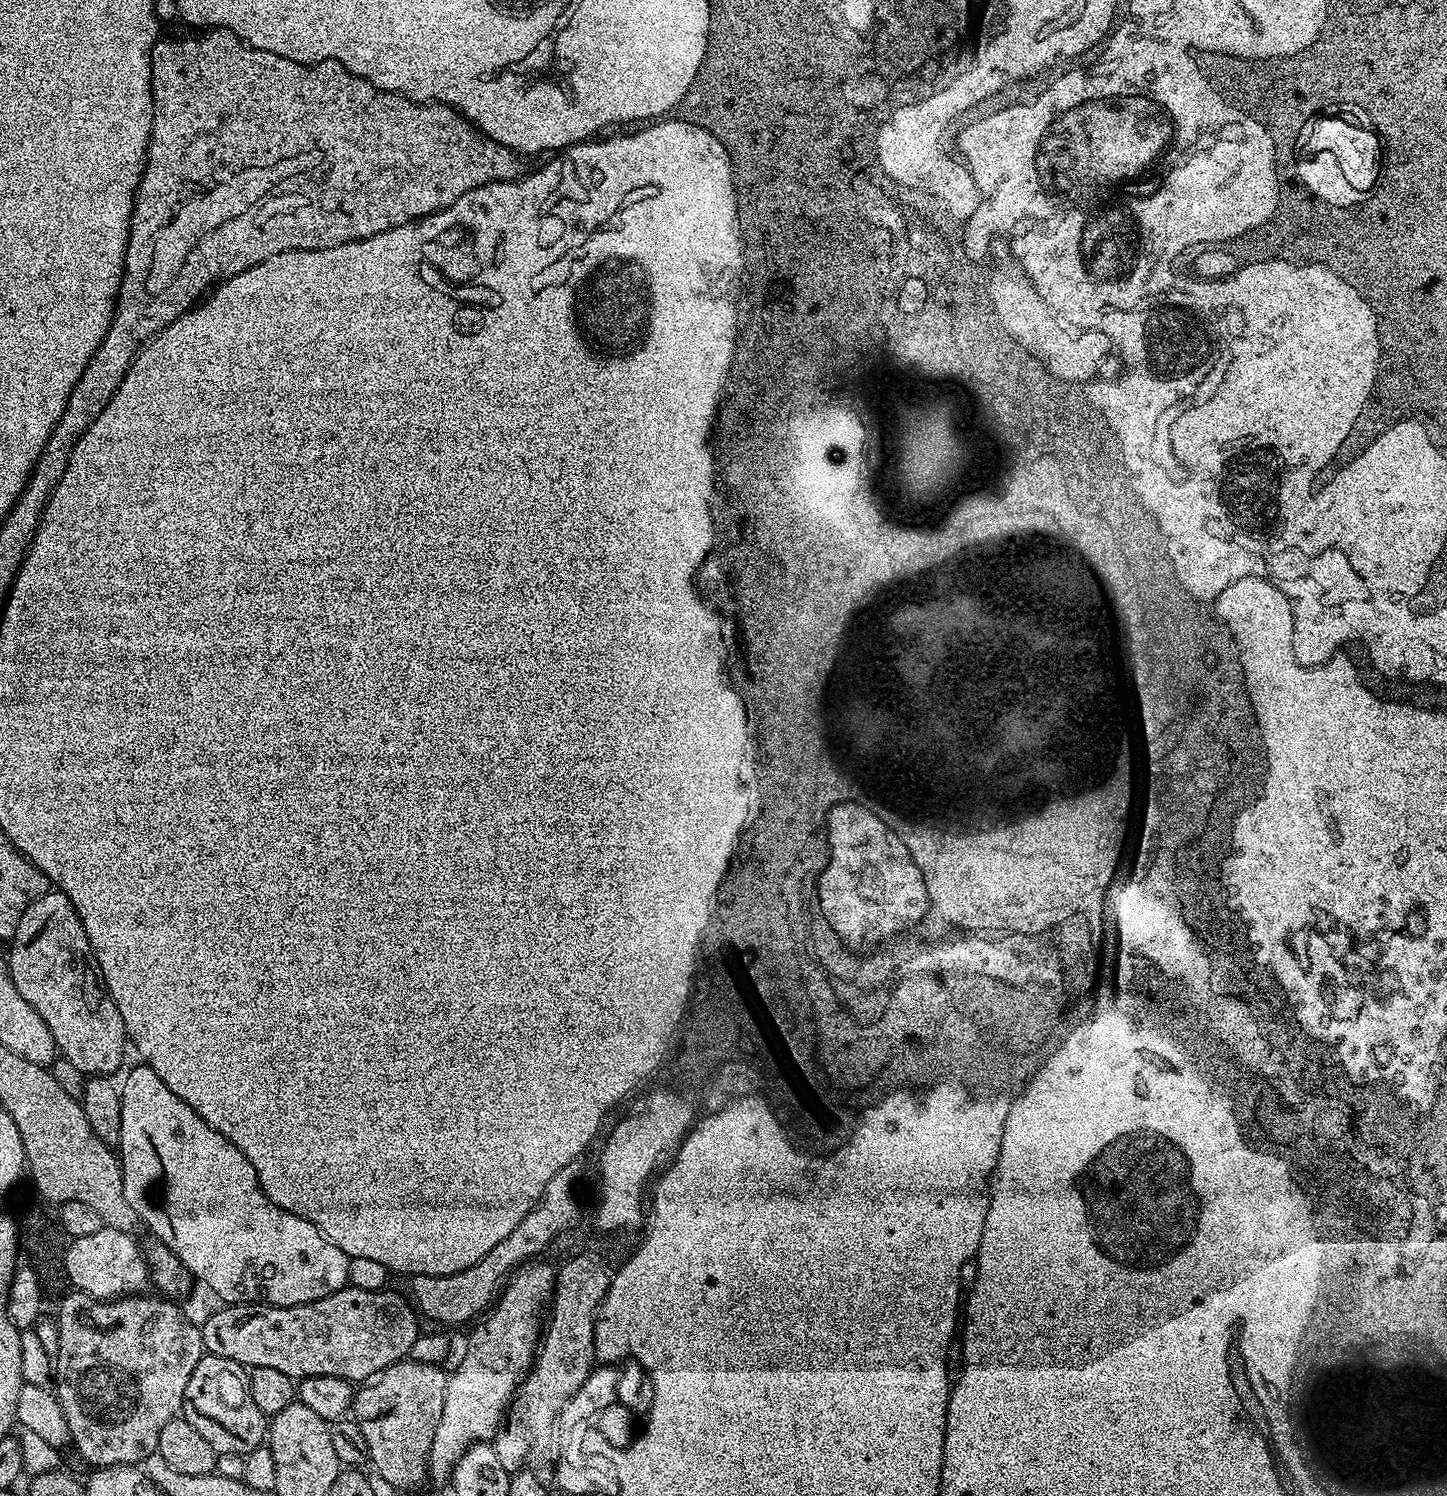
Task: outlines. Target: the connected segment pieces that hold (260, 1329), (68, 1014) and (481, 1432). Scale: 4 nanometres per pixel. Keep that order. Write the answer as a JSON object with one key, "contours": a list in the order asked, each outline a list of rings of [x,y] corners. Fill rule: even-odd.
{"contours":[[[[349,1286],[321,1300],[306,1302],[305,1304],[290,1306],[289,1308],[279,1308],[276,1304],[262,1304],[259,1302],[254,1304],[229,1304],[217,1310],[212,1317],[207,1318],[206,1322],[200,1325],[200,1333],[204,1339],[204,1351],[214,1356],[221,1356],[227,1360],[232,1360],[235,1364],[241,1365],[248,1370],[256,1367],[269,1367],[293,1378],[303,1378],[305,1376],[333,1376],[334,1378],[342,1378],[349,1382],[357,1382],[356,1380],[360,1380],[359,1382],[368,1382],[379,1376],[380,1373],[385,1372],[391,1364],[396,1364],[400,1360],[405,1359],[405,1357],[411,1353],[418,1335],[418,1329],[416,1329],[418,1316],[414,1311],[413,1305],[409,1303],[407,1299],[404,1301],[398,1293],[392,1291],[393,1290],[375,1292],[374,1290],[358,1290],[357,1288]]],[[[49,890],[43,892],[38,897],[39,904],[33,904],[32,908],[28,908],[28,915],[23,916],[18,922],[18,930],[12,935],[10,947],[6,963],[8,965],[8,973],[14,982],[14,986],[18,986],[18,994],[22,994],[22,998],[26,998],[26,1002],[30,1002],[30,1006],[34,1006],[34,1010],[38,1010],[38,1014],[46,1022],[46,1026],[50,1030],[50,1034],[54,1038],[57,1049],[62,1056],[74,1064],[82,1073],[89,1077],[111,1077],[112,1072],[116,1072],[120,1068],[120,1063],[124,1060],[124,1044],[126,1048],[126,1037],[124,1035],[124,1023],[122,1022],[122,1014],[118,1014],[118,1006],[114,1006],[111,996],[108,994],[104,982],[100,978],[100,973],[96,966],[96,959],[92,953],[90,946],[90,938],[86,938],[86,930],[82,926],[82,922],[78,918],[78,914],[74,910],[74,906],[70,902],[70,898],[66,898],[66,894],[59,890]]],[[[529,1262],[523,1265],[505,1283],[498,1299],[475,1325],[477,1328],[468,1340],[468,1349],[456,1373],[448,1376],[442,1402],[442,1418],[432,1443],[430,1472],[433,1477],[451,1477],[452,1468],[462,1453],[472,1444],[491,1441],[504,1423],[516,1389],[535,1361],[542,1339],[542,1321],[552,1293],[556,1291],[557,1269],[540,1263]]]]}

